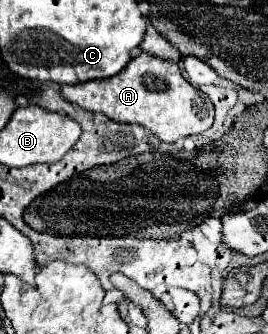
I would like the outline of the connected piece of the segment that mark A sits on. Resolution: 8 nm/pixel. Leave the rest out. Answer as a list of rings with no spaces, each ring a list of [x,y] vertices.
[[[145,51],[113,77],[85,81],[81,85],[61,85],[61,95],[81,109],[99,111],[113,121],[137,123],[165,143],[175,143],[177,139],[207,131],[215,115],[211,99],[183,79],[175,61],[153,57]]]

